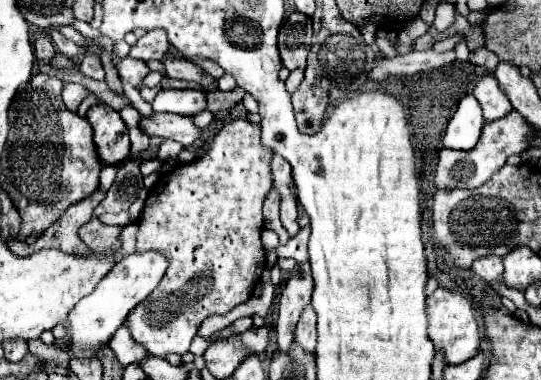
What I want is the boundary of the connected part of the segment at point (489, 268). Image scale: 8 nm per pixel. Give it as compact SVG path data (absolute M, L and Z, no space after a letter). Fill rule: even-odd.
M483 257L471 267L483 283L503 283L503 263L499 257Z

